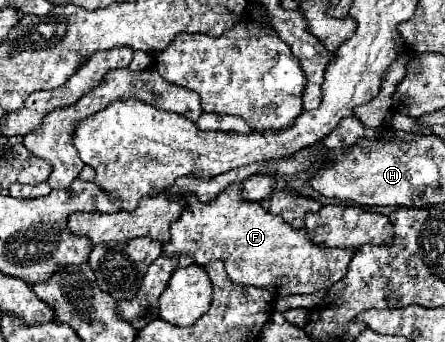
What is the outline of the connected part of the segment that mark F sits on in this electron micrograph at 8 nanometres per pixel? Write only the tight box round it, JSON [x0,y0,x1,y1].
[162,184,354,298]

